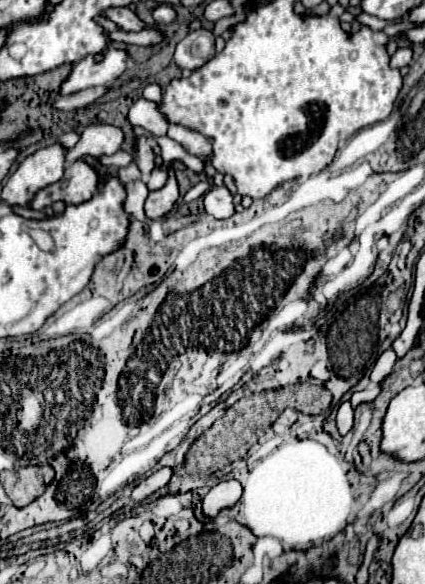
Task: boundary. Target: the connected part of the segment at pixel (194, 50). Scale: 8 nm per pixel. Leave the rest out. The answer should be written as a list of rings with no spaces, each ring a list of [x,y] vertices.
[[[209,30],[189,32],[175,50],[175,64],[179,68],[197,70],[215,56],[215,36]]]

